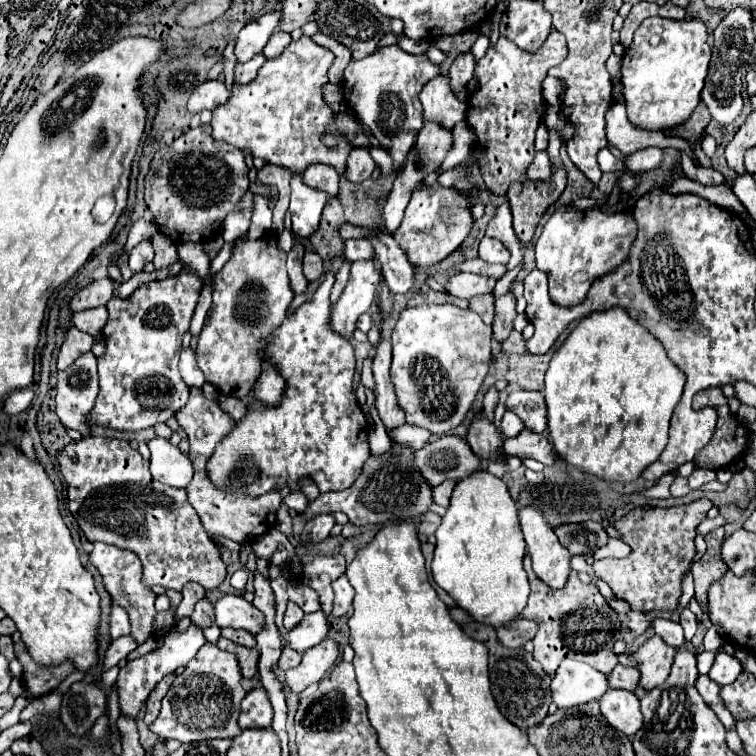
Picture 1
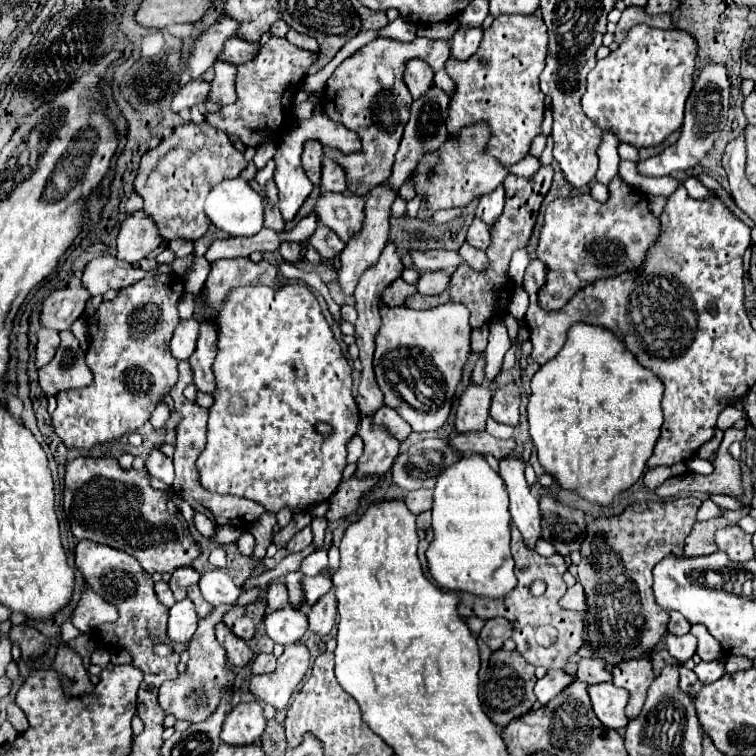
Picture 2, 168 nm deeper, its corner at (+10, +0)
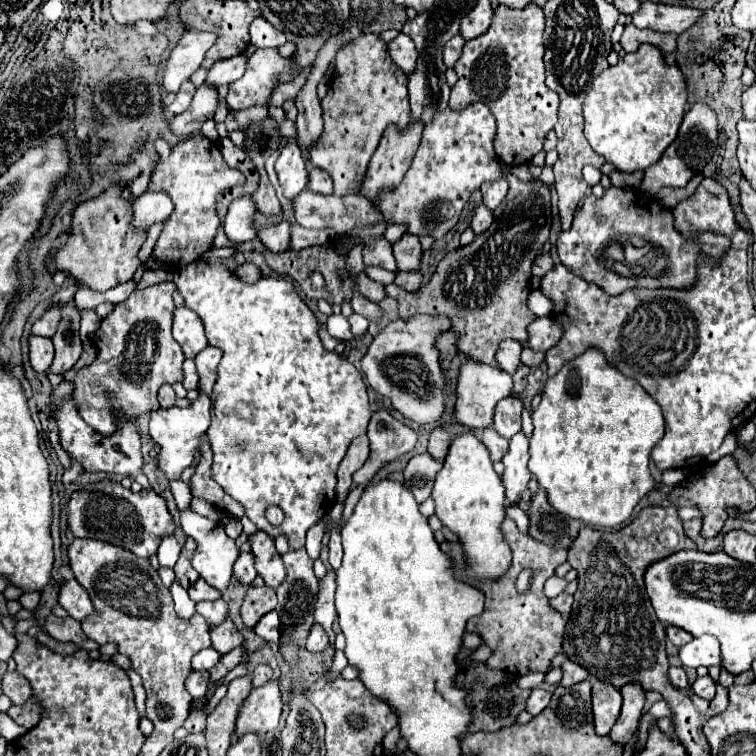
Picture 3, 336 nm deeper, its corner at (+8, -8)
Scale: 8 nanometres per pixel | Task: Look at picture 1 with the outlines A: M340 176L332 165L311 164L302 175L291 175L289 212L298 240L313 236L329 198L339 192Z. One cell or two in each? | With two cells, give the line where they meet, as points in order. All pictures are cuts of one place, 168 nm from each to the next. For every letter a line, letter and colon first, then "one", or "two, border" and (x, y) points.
A: two, border (302, 175), (302, 180), (310, 187), (320, 189), (329, 197)

